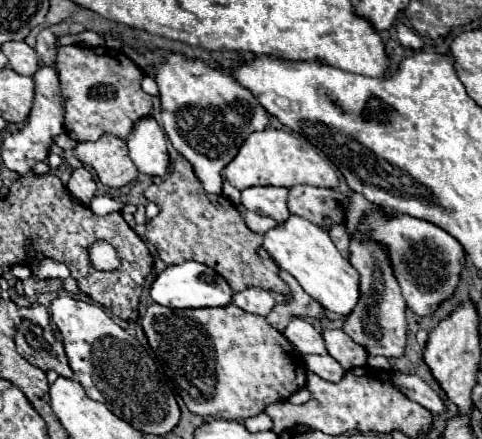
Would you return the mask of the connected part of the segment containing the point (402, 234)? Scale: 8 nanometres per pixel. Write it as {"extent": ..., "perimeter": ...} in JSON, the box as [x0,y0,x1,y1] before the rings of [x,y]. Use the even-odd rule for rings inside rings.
{"extent":[355,209,465,315],"perimeter":[[[373,209],[357,223],[355,239],[385,243],[393,275],[401,285],[407,307],[415,315],[431,315],[445,299],[455,293],[459,285],[459,275],[465,265],[465,251],[455,237],[429,221],[391,209]]]}

